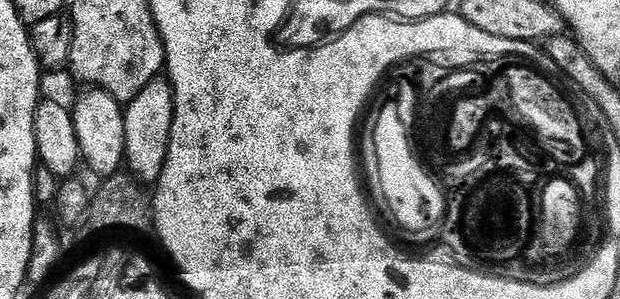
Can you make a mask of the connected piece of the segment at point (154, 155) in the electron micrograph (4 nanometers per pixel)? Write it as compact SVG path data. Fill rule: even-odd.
M166 79L150 81L132 101L126 102L123 110L125 169L136 182L142 183L144 186L154 186L163 173L171 142L174 114L175 100L173 99L171 82Z

